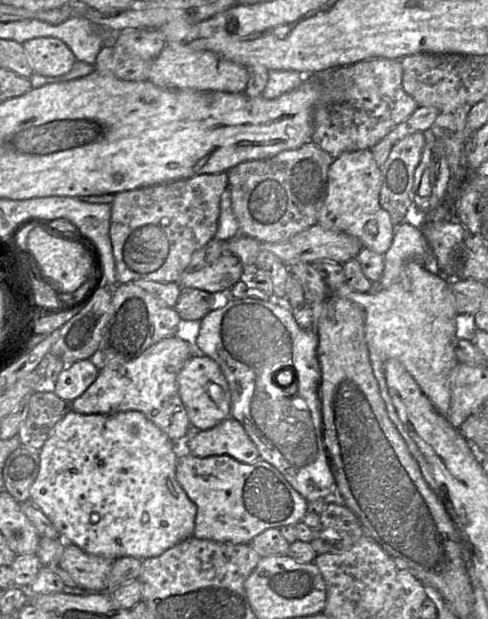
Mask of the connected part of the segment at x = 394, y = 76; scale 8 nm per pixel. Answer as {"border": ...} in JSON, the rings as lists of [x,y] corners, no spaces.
{"border":[[[375,58],[334,68],[336,99],[317,107],[313,114],[311,142],[337,158],[346,151],[371,149],[419,104],[402,86],[401,60]]]}

